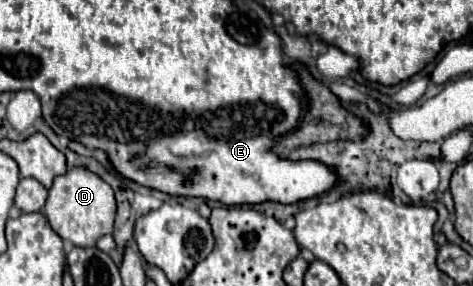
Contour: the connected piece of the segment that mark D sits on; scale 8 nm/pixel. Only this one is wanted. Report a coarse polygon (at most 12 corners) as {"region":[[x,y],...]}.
{"region":[[86,168],[54,180],[44,214],[62,240],[112,234],[114,190]]}

